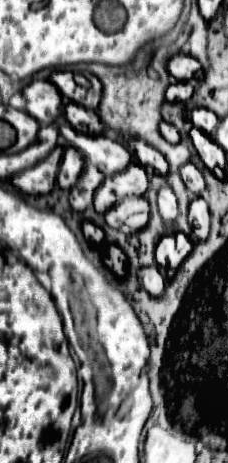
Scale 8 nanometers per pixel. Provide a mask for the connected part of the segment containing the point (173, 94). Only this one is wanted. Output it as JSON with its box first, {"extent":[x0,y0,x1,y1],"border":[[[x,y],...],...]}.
{"extent":[165,81,195,103],"border":[[[179,81],[179,83],[175,83],[175,85],[171,85],[171,87],[167,89],[165,97],[167,97],[169,103],[185,103],[185,101],[191,99],[193,91],[195,91],[195,89],[193,89],[193,83]]]}

